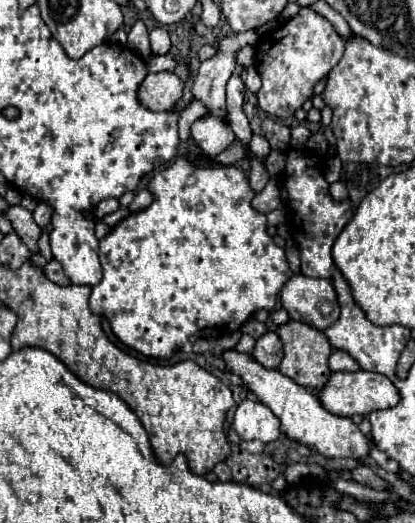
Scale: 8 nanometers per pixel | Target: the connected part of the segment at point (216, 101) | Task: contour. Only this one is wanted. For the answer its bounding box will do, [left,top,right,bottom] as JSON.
[192,33,258,115]

